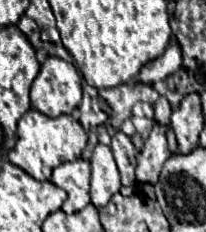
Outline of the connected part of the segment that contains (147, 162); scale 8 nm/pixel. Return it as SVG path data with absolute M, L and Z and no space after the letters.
M154 123L150 137L144 143L144 149L138 153L138 165L136 165L136 181L138 183L150 183L156 185L160 171L166 163L166 159L172 157L172 151L166 143L166 127Z

